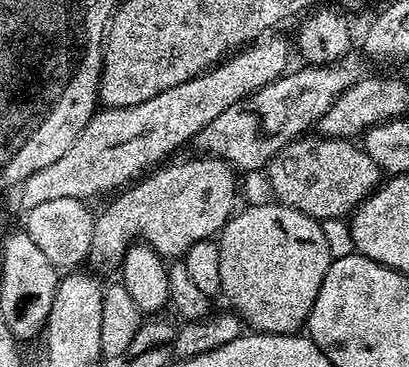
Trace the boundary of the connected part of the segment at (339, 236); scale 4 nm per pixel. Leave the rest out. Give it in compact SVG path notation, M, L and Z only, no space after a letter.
M255 203L245 205L232 216L233 239L237 244L231 247L235 260L235 275L241 278L241 303L249 310L247 323L250 328L261 333L293 333L309 319L313 306L323 295L325 278L337 256L350 254L349 231L343 224L337 223L330 229L329 235L321 228L317 219L312 219L305 211L297 207L288 207L285 203Z

